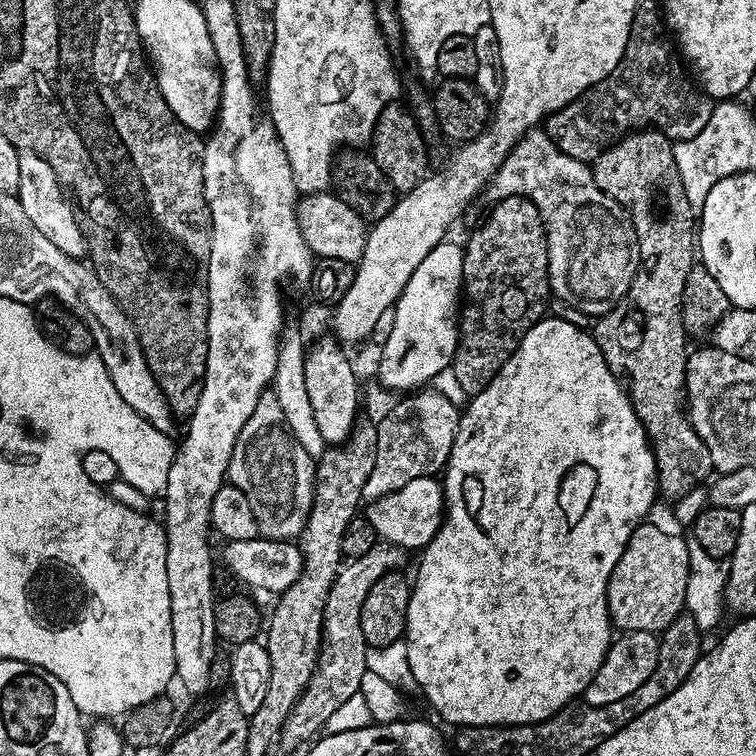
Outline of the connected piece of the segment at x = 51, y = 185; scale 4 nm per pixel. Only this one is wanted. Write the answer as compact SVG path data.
M20 152L19 158L18 195L22 210L26 210L30 222L34 222L34 226L38 226L38 230L42 230L42 234L46 234L46 238L50 238L50 242L54 242L54 246L58 246L58 250L62 250L62 254L77 258L87 257L88 243L84 237L84 229L81 228L77 213L59 178L54 174L50 162L46 162L33 152Z

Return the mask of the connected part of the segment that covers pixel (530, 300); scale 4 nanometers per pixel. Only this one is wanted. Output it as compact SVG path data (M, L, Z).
M506 194L503 195L489 212L484 220L484 224L480 225L468 238L468 242L464 244L463 254L463 282L461 284L461 293L463 300L460 304L458 314L458 335L455 358L450 367L452 368L456 379L464 390L468 398L477 396L496 376L501 366L508 361L510 354L520 345L521 338L526 334L526 330L530 329L545 315L548 301L551 295L551 288L548 282L548 235L546 220L543 211L537 207L532 200L522 194Z

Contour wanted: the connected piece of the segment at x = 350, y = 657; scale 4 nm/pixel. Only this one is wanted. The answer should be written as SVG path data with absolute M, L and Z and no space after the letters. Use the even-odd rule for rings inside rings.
M377 539L375 543L357 560L352 560L349 564L347 561L337 572L336 581L330 586L324 607L318 663L306 690L300 695L299 702L294 706L294 710L290 710L290 718L286 718L284 728L280 731L279 747L296 748L303 740L311 741L325 727L330 714L352 694L360 691L362 674L368 670L370 655L370 646L364 641L360 625L362 602L366 602L366 594L370 594L374 584L391 573L388 572L391 568L403 566L406 556L405 549L388 540ZM312 735L314 736L311 738Z

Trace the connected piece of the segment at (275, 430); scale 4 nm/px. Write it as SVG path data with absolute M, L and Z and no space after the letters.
M265 392L261 395L254 414L238 434L226 477L236 489L246 494L261 537L299 539L313 506L315 461L288 428L274 394Z

